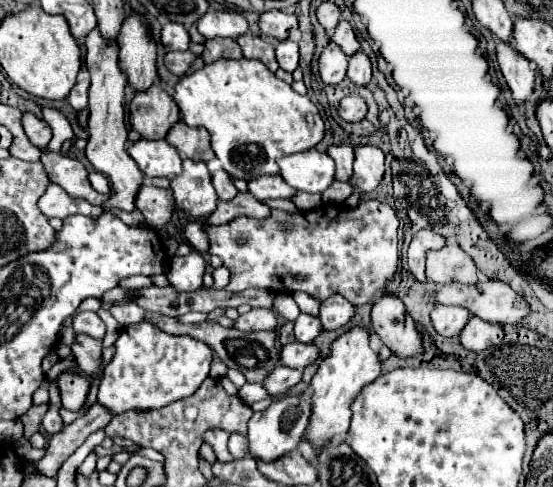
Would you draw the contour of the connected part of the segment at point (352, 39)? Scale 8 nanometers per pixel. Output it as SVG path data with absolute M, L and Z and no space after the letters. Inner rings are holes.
M340 19L338 27L336 27L336 31L334 31L332 41L334 41L336 45L340 45L346 55L354 55L356 51L360 51L360 43L356 41L356 35L354 35L350 23L344 21L344 19Z

